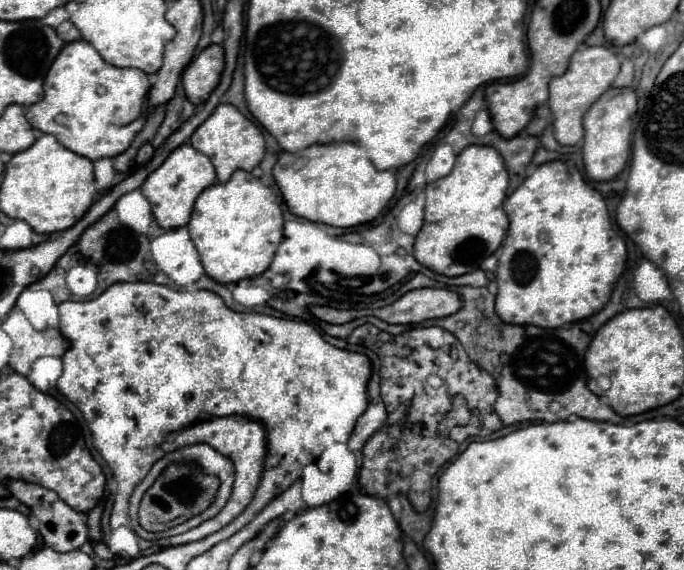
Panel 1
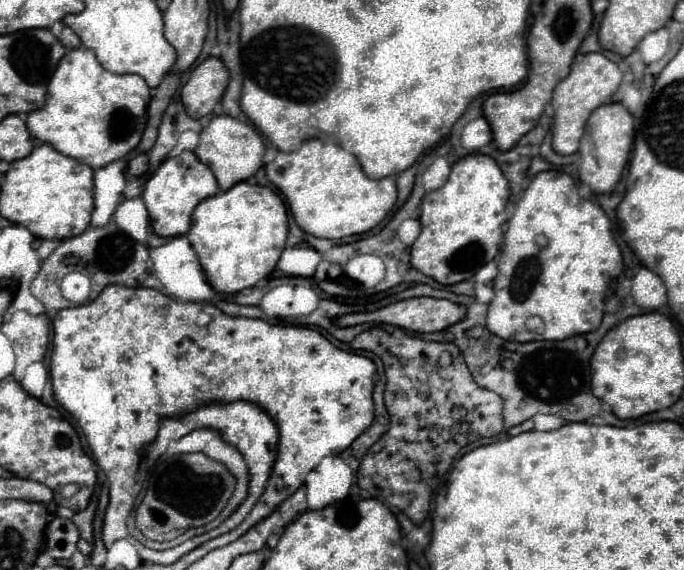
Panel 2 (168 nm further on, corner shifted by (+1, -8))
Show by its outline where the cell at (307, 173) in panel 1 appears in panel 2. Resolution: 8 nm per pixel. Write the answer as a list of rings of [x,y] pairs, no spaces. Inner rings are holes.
[[[321,138],[307,140],[295,152],[287,152],[287,154],[279,152],[273,162],[265,164],[265,172],[267,172],[267,178],[287,198],[297,226],[317,238],[331,238],[331,240],[338,241],[339,238],[345,238],[345,236],[363,234],[380,224],[397,200],[397,186],[395,186],[393,176],[381,178],[381,180],[367,178],[359,166],[357,158],[351,152],[345,152],[341,146],[337,146],[333,142],[325,142]]]

